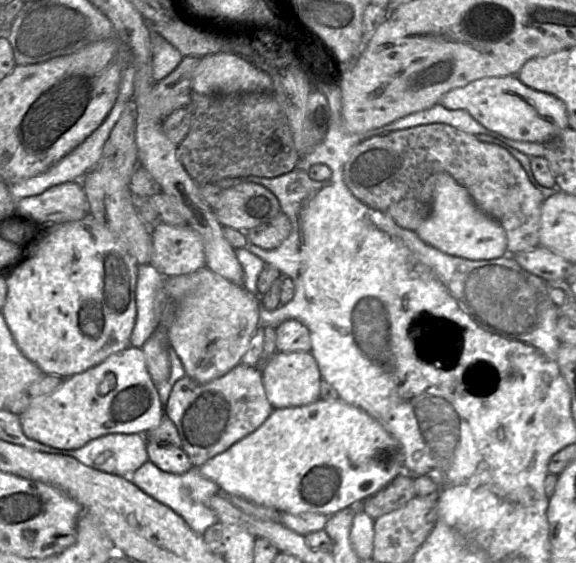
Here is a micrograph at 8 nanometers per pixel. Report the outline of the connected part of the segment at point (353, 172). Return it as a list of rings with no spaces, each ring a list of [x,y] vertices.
[[[447,124],[421,125],[366,139],[352,150],[344,166],[344,181],[357,199],[389,215],[399,226],[415,232],[431,213],[435,183],[441,173],[450,174],[463,185],[476,205],[502,225],[507,235],[509,255],[540,246],[544,197],[530,182],[521,163],[500,145],[481,142],[475,135]]]

